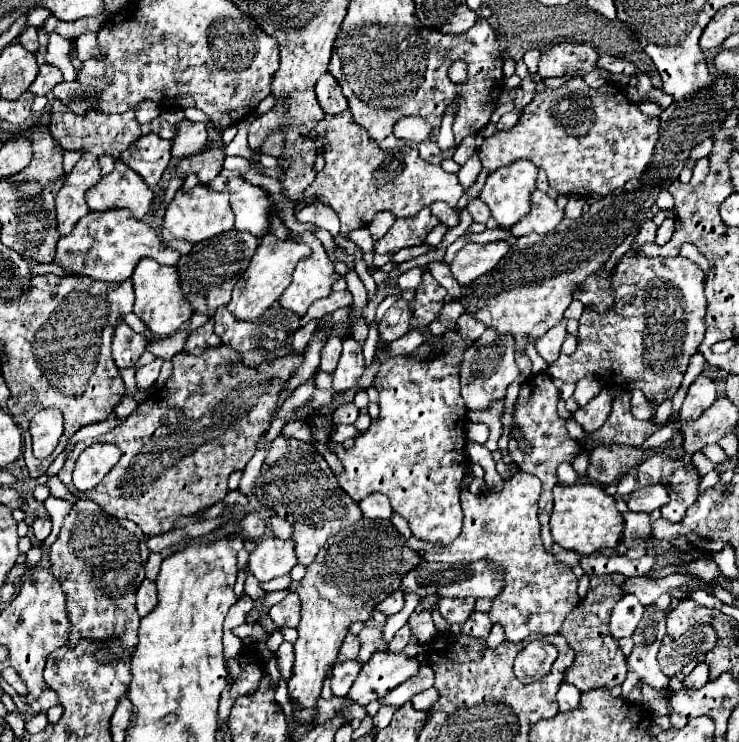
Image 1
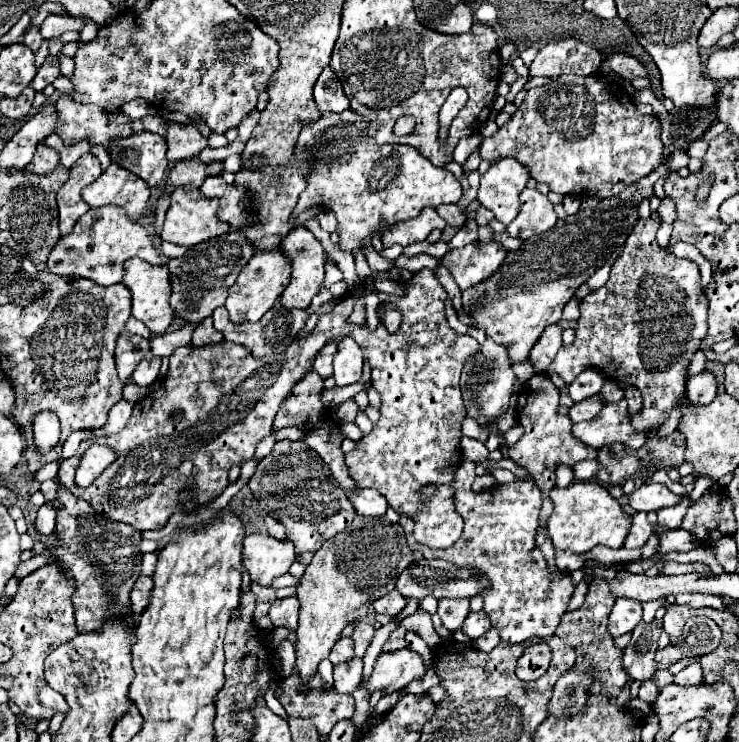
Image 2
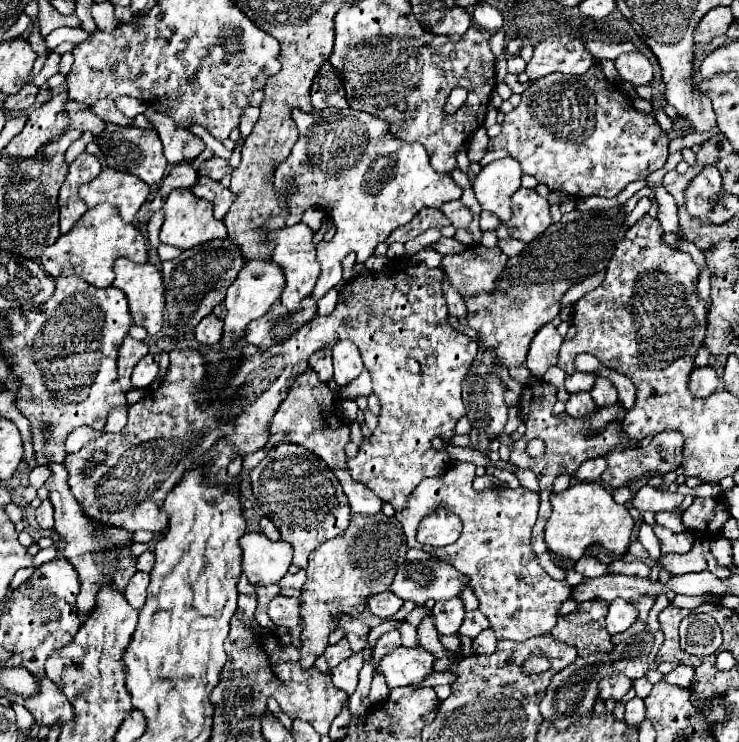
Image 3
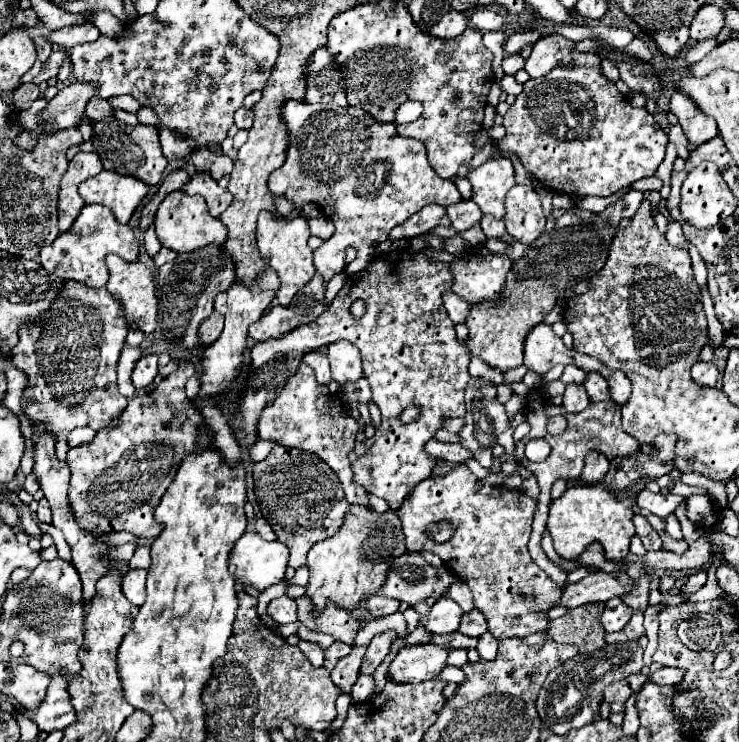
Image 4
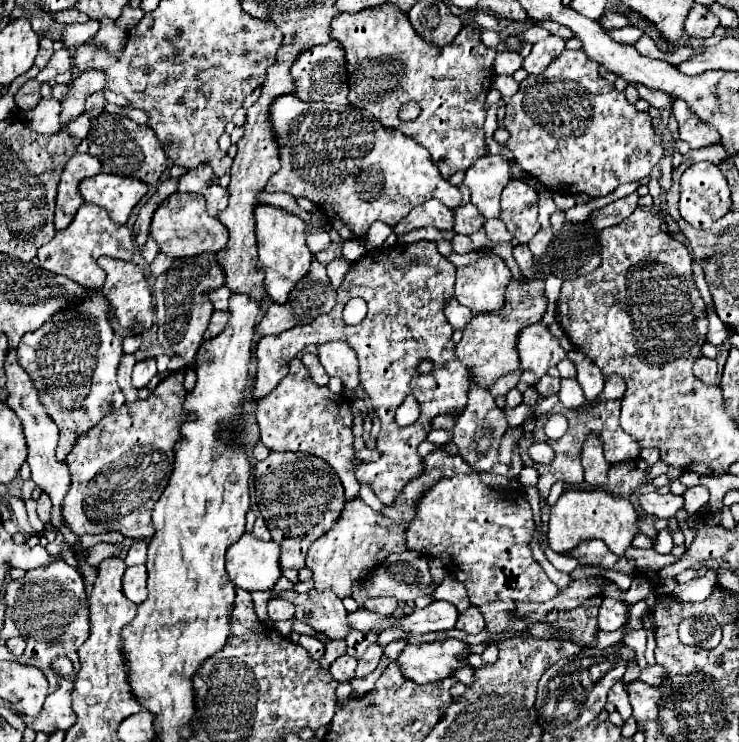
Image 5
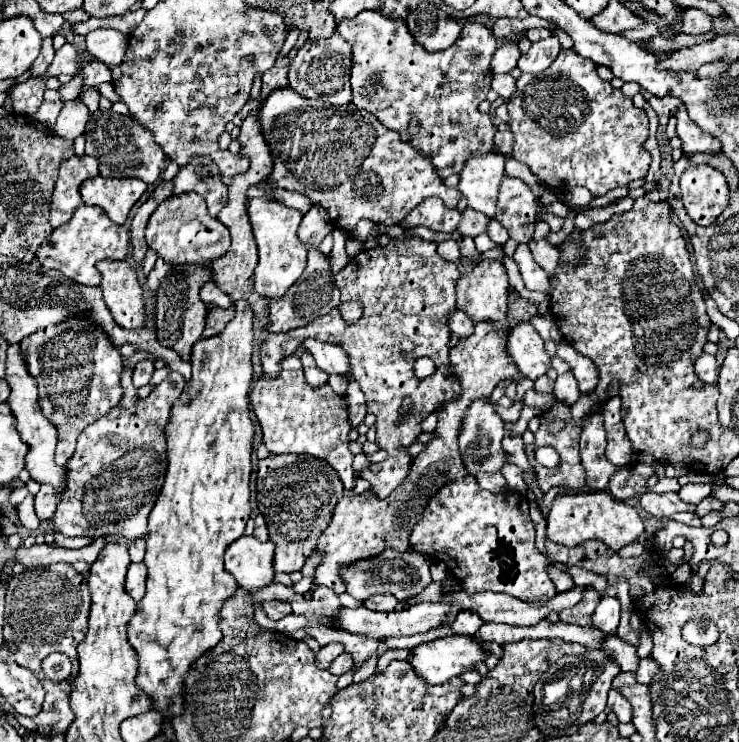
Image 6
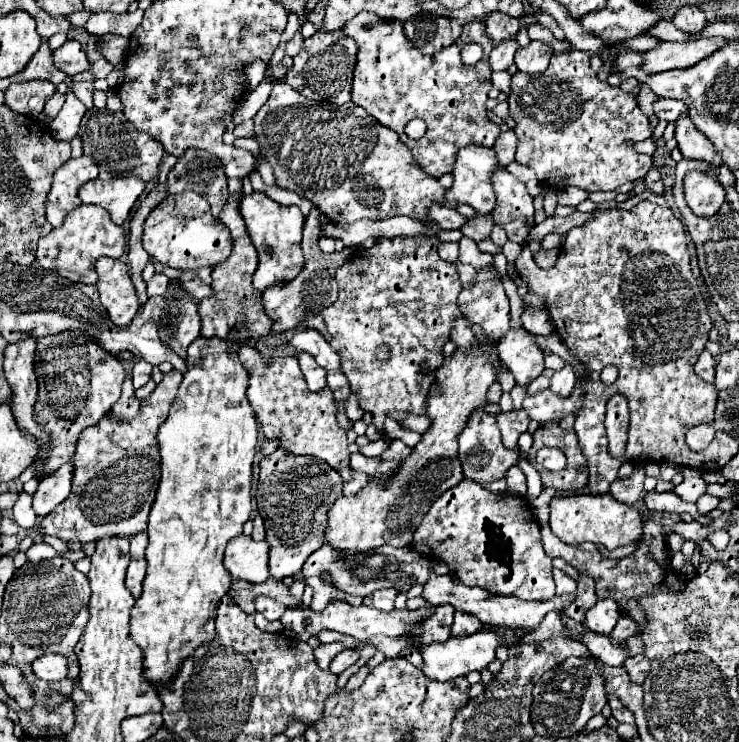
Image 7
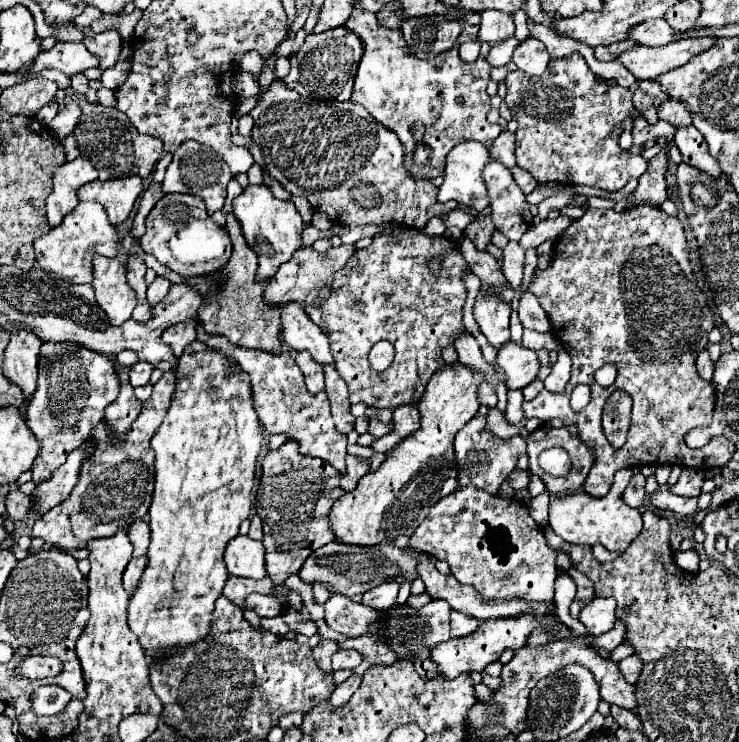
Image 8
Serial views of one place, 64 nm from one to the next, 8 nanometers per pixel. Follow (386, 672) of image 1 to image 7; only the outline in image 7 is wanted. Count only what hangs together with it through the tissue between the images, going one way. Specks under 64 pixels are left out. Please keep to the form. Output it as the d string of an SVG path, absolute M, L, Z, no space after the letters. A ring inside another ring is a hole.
M482 628L480 632L472 634L472 636L450 636L444 644L436 642L436 644L428 644L428 648L422 648L422 658L424 658L424 674L432 680L438 682L446 682L446 680L454 680L458 676L466 676L472 670L482 670L486 668L492 660L496 660L496 648L498 646L518 646L520 640L516 640L516 632L520 628Z

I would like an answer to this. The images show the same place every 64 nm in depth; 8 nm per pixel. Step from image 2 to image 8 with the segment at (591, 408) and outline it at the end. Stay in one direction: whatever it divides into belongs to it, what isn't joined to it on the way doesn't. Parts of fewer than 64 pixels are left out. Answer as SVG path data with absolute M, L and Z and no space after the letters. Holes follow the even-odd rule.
M564 348L558 350L558 360L552 364L552 372L550 376L544 380L544 388L550 390L550 392L560 392L564 390L566 382L568 382L568 376L570 376L570 356Z

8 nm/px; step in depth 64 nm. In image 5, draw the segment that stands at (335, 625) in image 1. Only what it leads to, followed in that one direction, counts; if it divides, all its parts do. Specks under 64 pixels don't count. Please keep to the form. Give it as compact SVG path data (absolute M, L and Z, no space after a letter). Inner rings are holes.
M438 446L428 456L424 456L424 466L426 466L424 472L404 486L404 490L398 494L398 500L392 506L384 506L380 512L374 512L368 504L362 502L362 498L346 500L338 522L324 536L320 536L308 550L306 564L314 572L312 580L314 580L316 590L330 588L338 598L350 596L354 580L364 576L364 572L368 572L368 568L374 568L376 564L380 564L380 560L384 560L390 552L408 550L406 548L406 528L412 522L412 518L416 514L414 508L416 508L418 500L424 496L424 492L442 478L472 472L472 468L468 468L468 464L464 464L464 460L460 460L460 456L448 454L444 450L444 446Z

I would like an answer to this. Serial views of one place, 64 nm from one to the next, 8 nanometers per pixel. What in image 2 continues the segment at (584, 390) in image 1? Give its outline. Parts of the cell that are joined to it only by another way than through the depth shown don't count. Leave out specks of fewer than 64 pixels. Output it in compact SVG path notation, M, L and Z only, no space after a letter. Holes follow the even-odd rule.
M584 370L574 378L572 384L568 384L568 394L574 402L580 402L584 398L598 394L602 384L604 384L604 378L596 370Z

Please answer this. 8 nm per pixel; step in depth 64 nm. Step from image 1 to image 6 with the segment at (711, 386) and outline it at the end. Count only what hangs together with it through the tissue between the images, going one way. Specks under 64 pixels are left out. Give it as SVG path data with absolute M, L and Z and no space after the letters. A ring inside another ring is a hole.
M704 352L704 354L696 360L694 368L696 368L696 376L698 376L702 382L706 382L706 384L714 384L714 382L716 382L716 378L718 378L718 366L716 366L716 358L714 358L712 354L706 354L706 352Z

